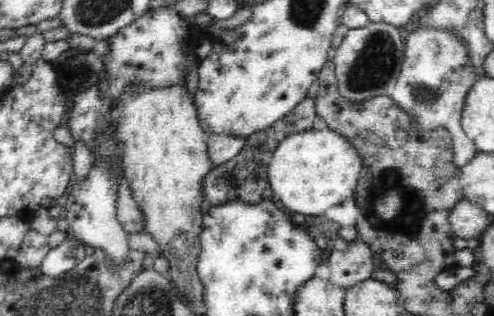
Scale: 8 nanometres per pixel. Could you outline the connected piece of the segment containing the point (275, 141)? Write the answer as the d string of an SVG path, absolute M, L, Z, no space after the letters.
M307 97L295 107L287 117L275 122L273 127L258 131L250 135L245 143L244 148L239 155L225 163L215 166L213 171L205 177L205 185L203 185L202 196L205 200L210 201L213 206L224 203L245 202L255 204L263 199L263 191L269 188L268 172L269 164L276 147L280 144L281 139L285 139L291 133L297 133L312 129L316 117L316 106L313 99Z

